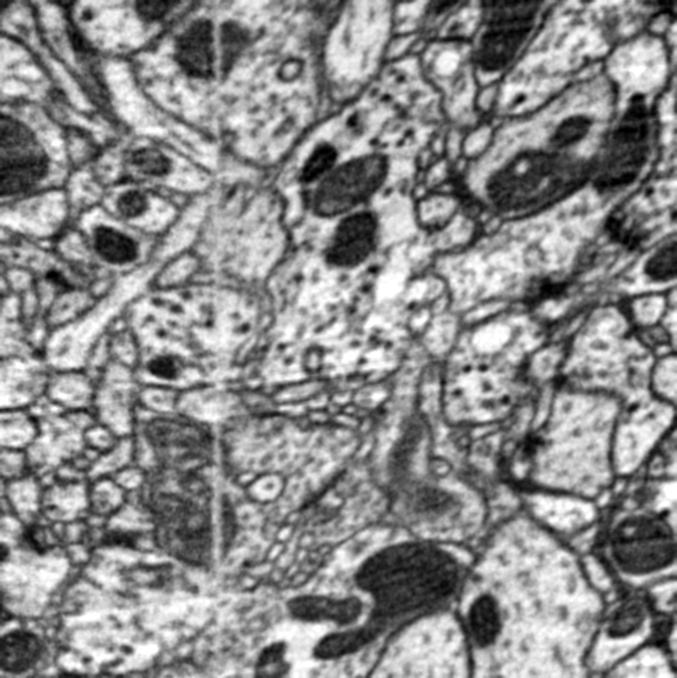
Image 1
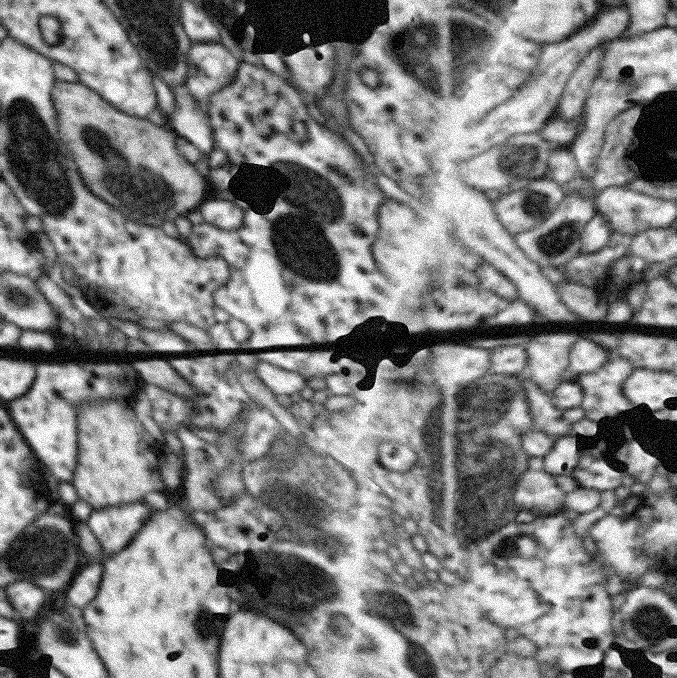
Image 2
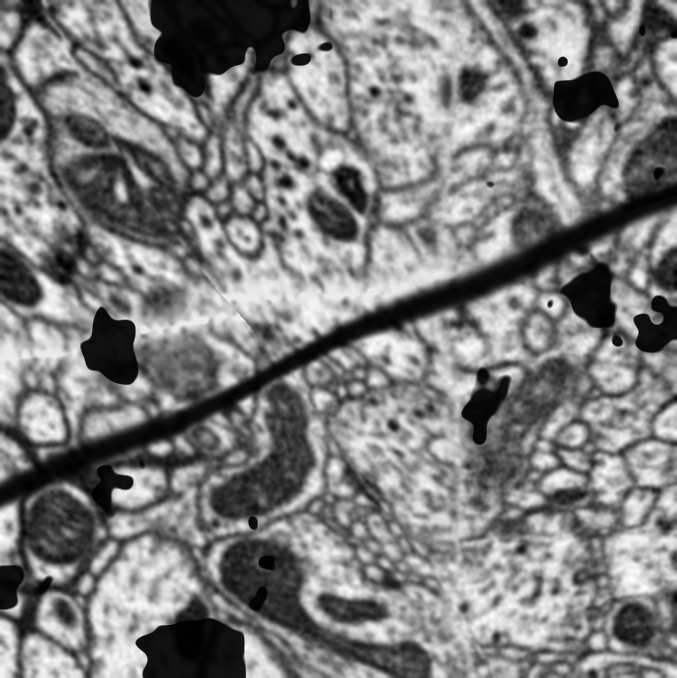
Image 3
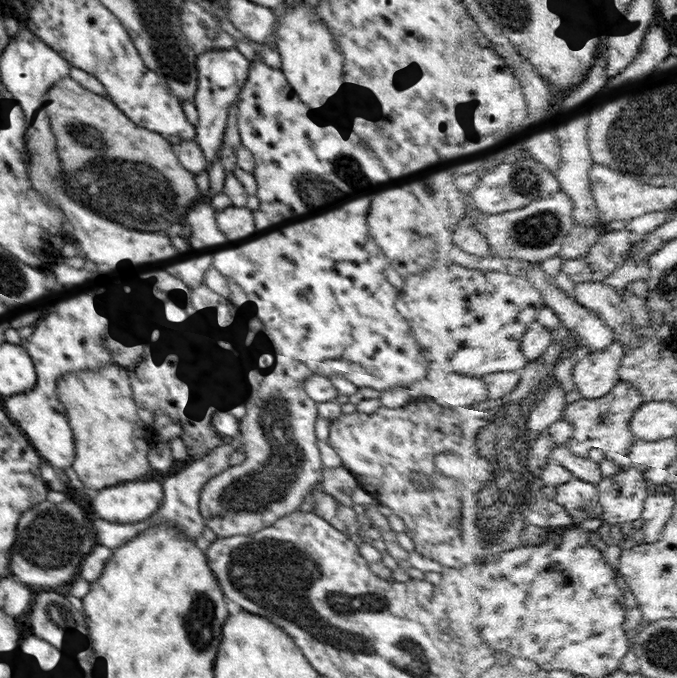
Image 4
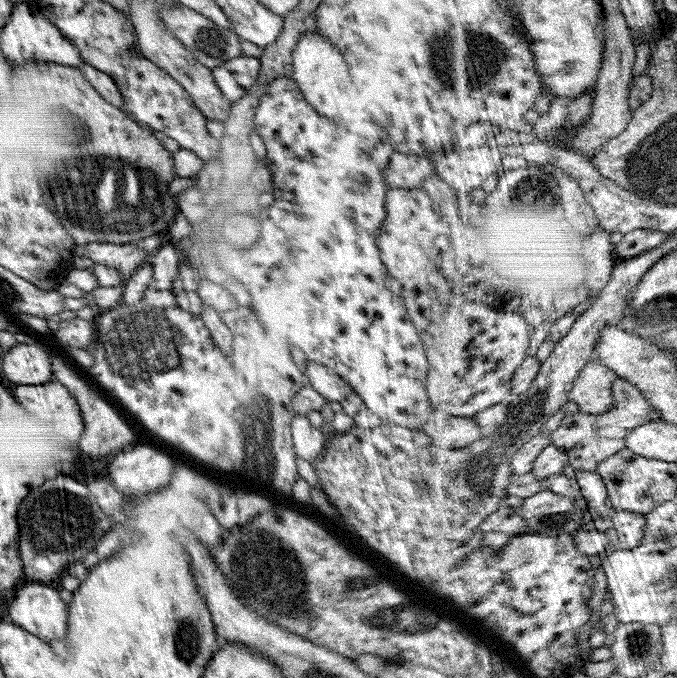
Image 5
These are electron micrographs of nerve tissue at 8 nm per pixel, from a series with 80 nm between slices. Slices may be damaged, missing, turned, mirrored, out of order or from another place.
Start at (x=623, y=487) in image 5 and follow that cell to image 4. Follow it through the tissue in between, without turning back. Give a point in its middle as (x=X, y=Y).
(x=650, y=459)

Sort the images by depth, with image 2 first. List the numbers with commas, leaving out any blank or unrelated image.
2, 1, 4, 3, 5

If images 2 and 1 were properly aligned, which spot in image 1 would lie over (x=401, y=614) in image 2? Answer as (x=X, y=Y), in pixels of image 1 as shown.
(x=291, y=619)

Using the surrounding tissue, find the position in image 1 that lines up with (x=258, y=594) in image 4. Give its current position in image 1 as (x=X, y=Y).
(x=427, y=599)

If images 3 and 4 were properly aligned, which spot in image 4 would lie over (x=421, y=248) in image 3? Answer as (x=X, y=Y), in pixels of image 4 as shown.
(x=420, y=195)

